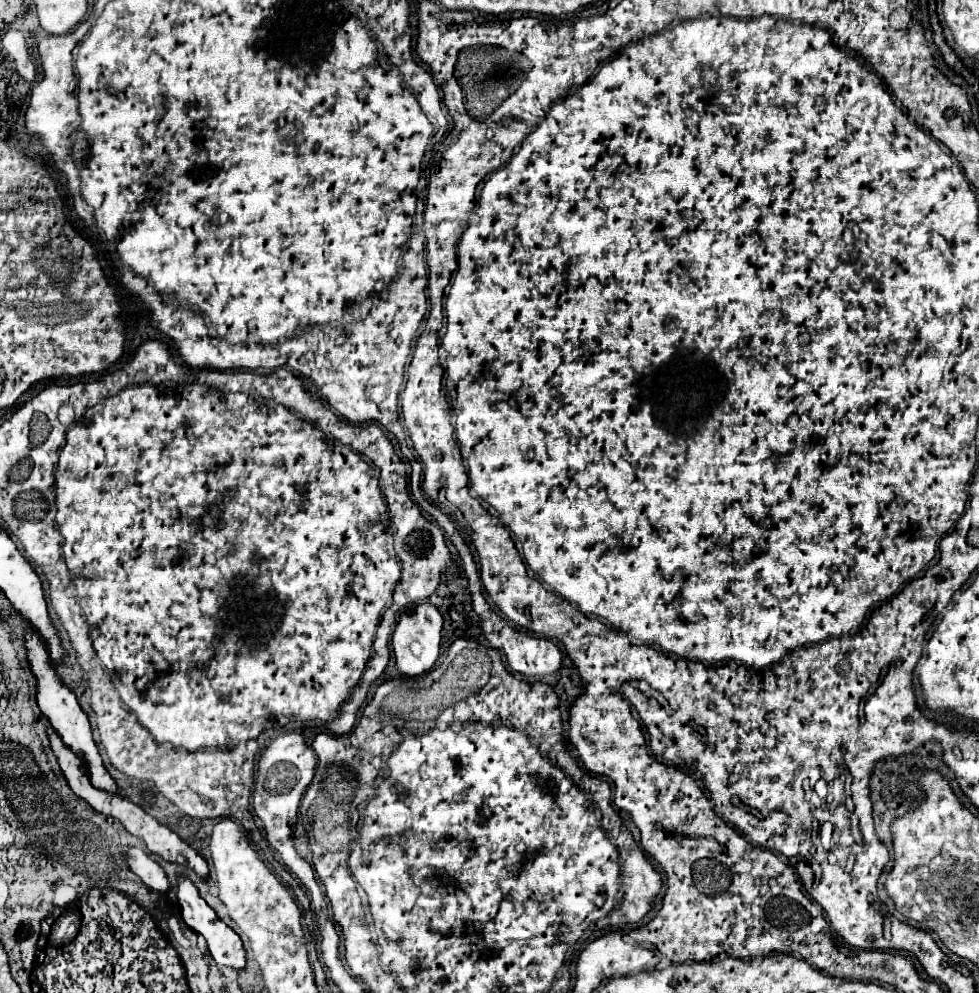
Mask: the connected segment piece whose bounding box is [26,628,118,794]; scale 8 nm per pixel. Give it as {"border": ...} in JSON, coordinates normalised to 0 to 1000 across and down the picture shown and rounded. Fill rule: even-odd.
{"border":[[[31,632],[29,638],[27,638],[27,653],[29,653],[31,673],[33,673],[35,679],[39,681],[39,711],[41,711],[43,719],[51,725],[53,733],[55,733],[57,739],[63,743],[63,747],[67,747],[67,751],[72,751],[72,755],[76,755],[76,759],[80,759],[80,763],[84,763],[84,767],[86,767],[86,771],[88,771],[88,777],[90,777],[90,783],[92,783],[92,790],[94,790],[94,792],[100,792],[102,796],[108,796],[108,798],[112,798],[112,800],[121,800],[121,790],[116,788],[116,783],[114,783],[114,781],[110,779],[110,775],[106,773],[104,763],[102,763],[102,757],[100,757],[100,751],[98,751],[98,747],[96,747],[96,743],[94,743],[90,719],[82,713],[78,701],[76,701],[67,691],[63,691],[61,683],[53,677],[49,655],[47,655],[43,642],[39,640],[39,636],[35,636],[33,632]]]}

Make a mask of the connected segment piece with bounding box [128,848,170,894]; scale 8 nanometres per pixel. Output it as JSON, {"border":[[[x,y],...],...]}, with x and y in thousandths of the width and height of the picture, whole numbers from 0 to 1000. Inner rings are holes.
{"border":[[[133,854],[131,858],[131,872],[133,876],[155,896],[170,900],[174,896],[174,886],[168,878],[168,874],[157,868],[149,858],[145,858],[143,854]]]}

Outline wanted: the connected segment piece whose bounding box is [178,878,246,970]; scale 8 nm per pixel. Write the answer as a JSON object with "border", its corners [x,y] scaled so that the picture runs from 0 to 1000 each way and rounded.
{"border":[[[184,884],[184,890],[182,890],[182,908],[184,908],[186,924],[188,924],[190,933],[194,933],[198,939],[202,939],[202,941],[206,941],[210,945],[212,957],[215,957],[219,969],[225,971],[225,973],[235,973],[235,975],[247,977],[251,973],[251,959],[249,959],[249,953],[247,953],[245,943],[233,931],[229,931],[221,922],[221,918],[204,904],[200,892],[194,886],[190,886],[190,884]]]}

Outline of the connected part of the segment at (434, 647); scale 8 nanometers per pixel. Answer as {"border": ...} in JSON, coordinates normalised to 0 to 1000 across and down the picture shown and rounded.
{"border":[[[431,606],[411,618],[400,638],[400,655],[402,655],[404,673],[409,675],[409,679],[423,683],[423,681],[431,681],[441,675],[443,667],[447,665],[447,657],[449,657],[449,642],[451,642],[449,636],[451,636],[451,620],[437,606]]]}

